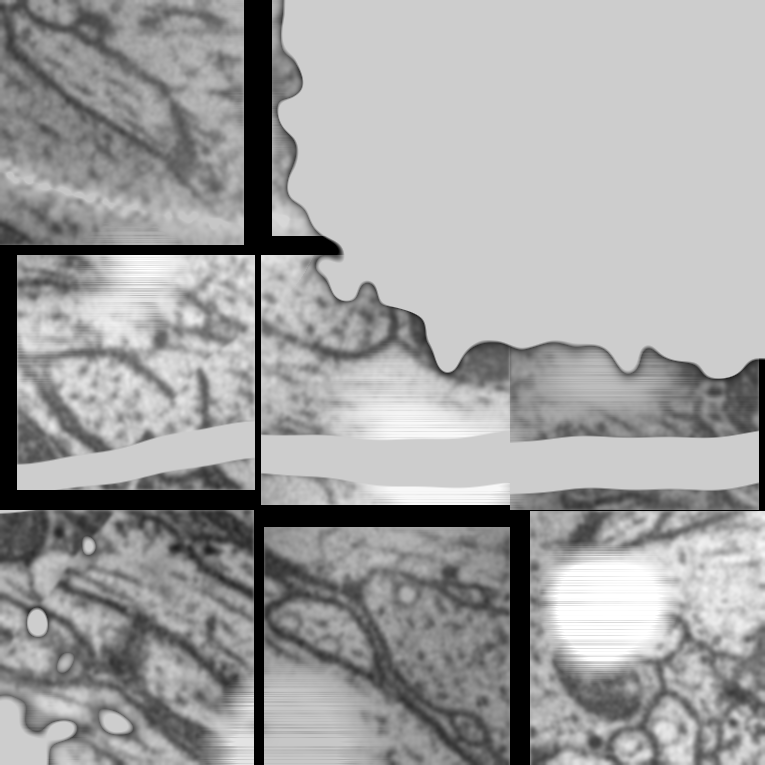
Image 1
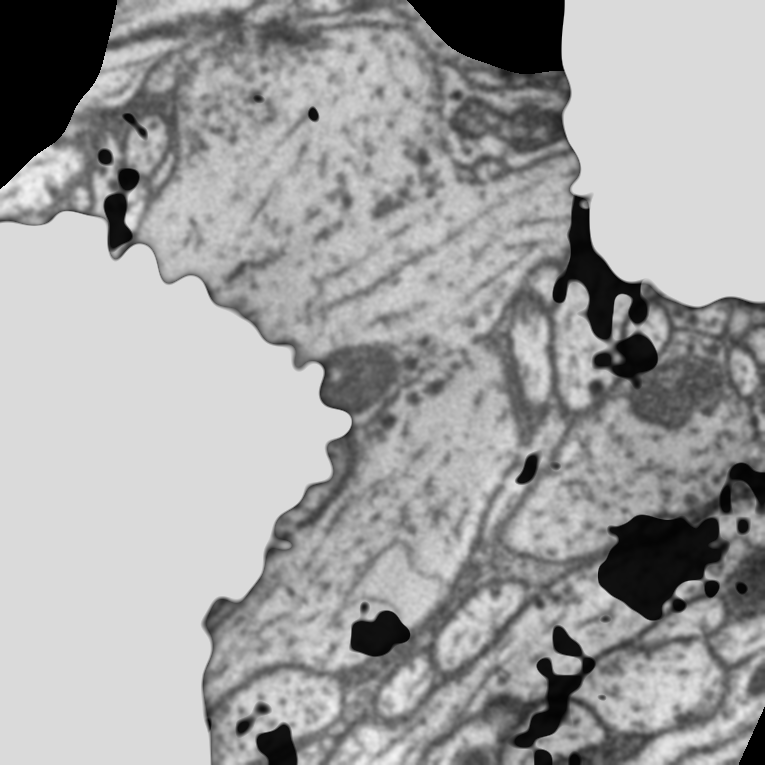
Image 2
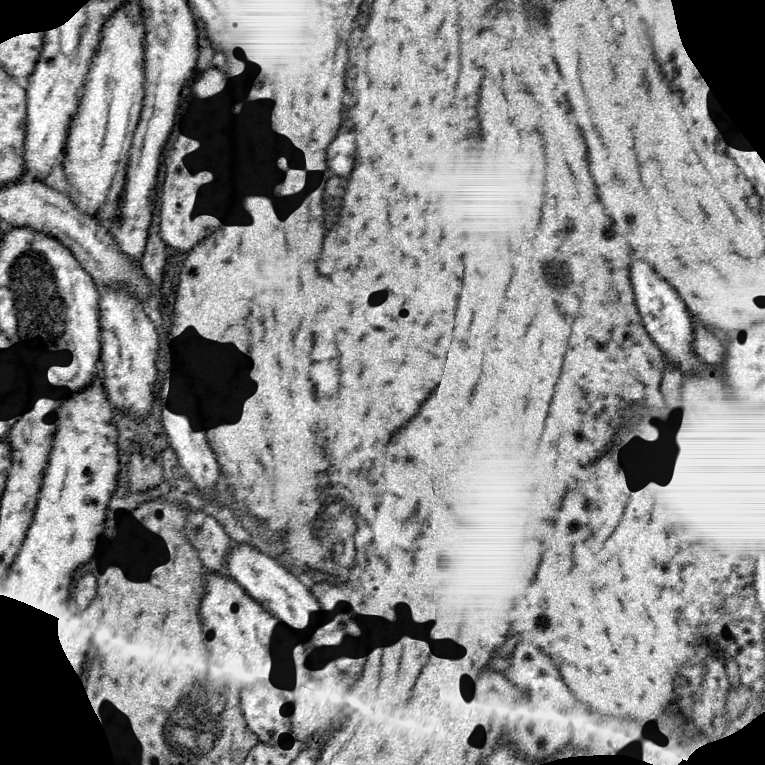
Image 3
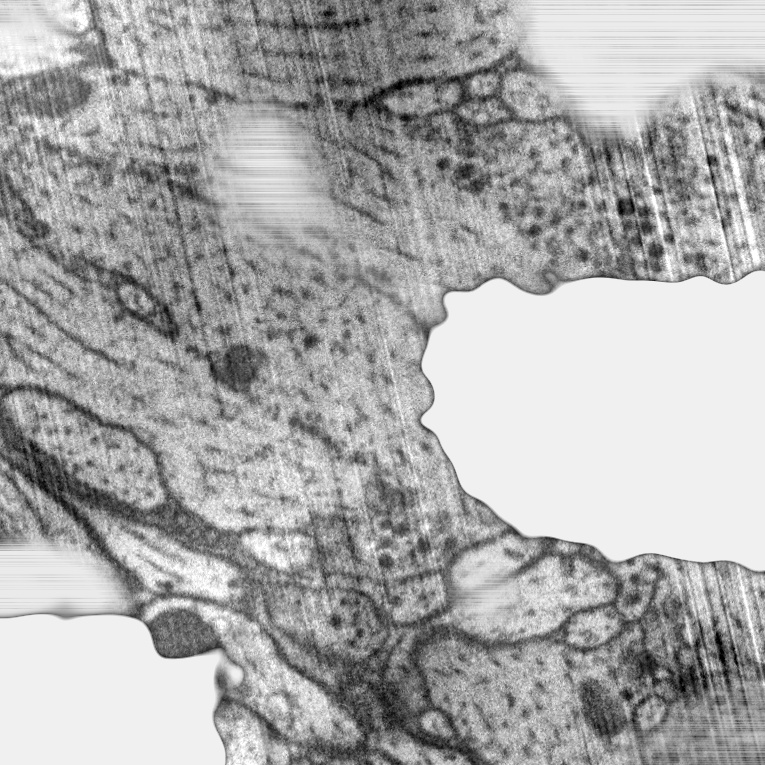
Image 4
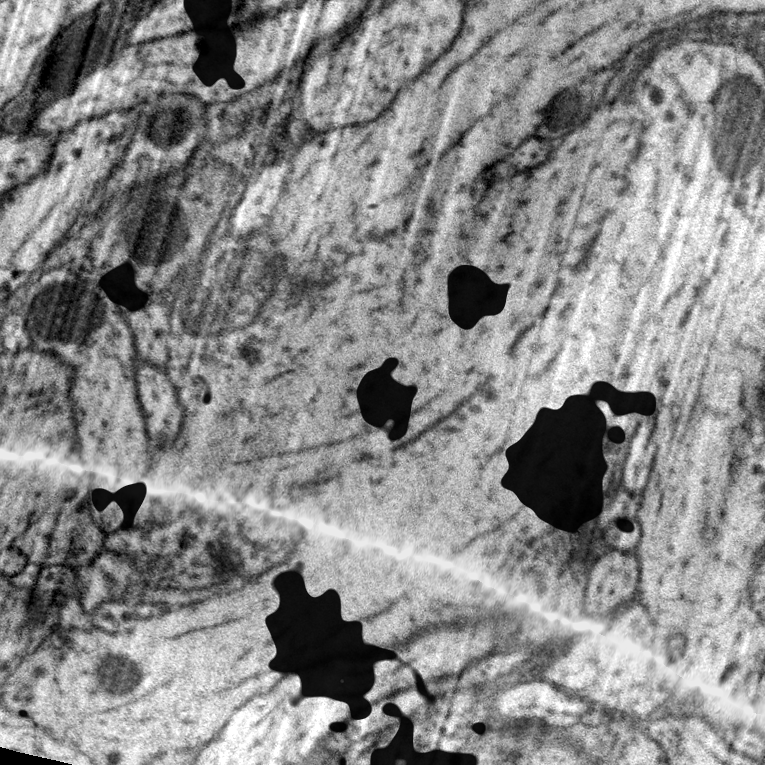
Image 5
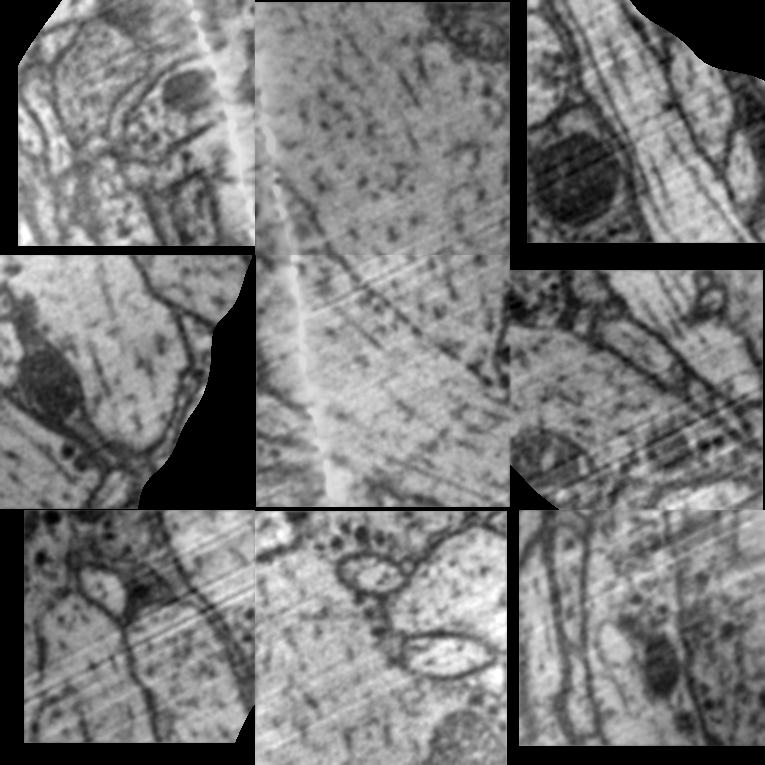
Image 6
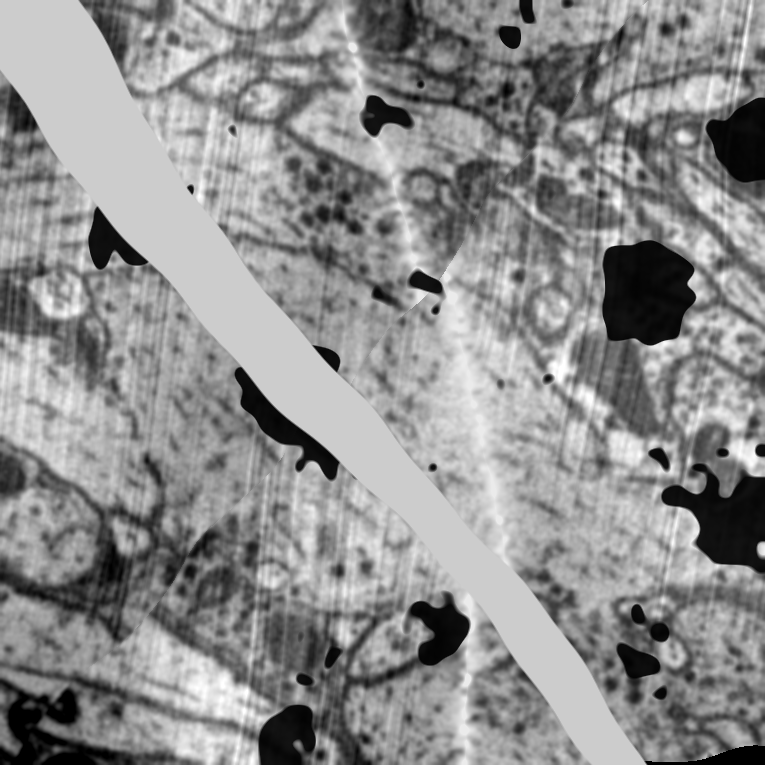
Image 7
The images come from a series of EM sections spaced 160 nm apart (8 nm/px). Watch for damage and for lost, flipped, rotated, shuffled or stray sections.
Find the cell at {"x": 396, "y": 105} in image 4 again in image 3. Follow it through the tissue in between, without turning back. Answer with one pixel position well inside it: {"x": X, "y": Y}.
{"x": 664, "y": 316}

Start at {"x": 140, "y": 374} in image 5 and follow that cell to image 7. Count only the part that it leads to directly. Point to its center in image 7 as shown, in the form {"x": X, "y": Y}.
{"x": 390, "y": 644}

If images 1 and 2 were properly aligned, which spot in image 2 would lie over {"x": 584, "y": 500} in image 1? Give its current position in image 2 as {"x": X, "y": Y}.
{"x": 497, "y": 305}

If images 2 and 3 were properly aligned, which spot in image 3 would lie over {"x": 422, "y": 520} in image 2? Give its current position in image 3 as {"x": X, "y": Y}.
{"x": 254, "y": 422}

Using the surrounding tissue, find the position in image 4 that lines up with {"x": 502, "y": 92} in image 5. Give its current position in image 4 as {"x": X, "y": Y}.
{"x": 72, "y": 330}

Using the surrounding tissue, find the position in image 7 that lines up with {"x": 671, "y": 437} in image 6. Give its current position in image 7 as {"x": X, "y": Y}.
{"x": 388, "y": 26}

